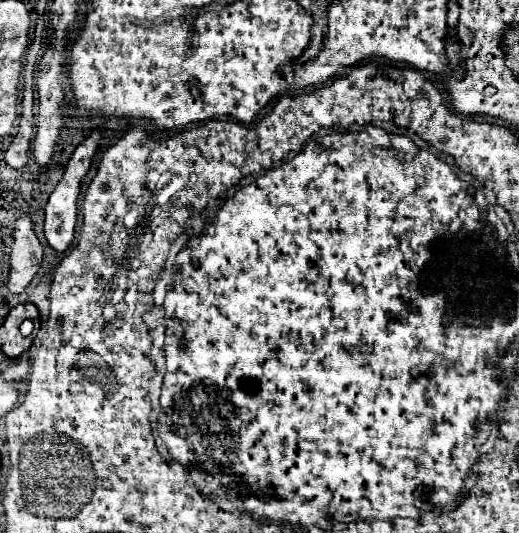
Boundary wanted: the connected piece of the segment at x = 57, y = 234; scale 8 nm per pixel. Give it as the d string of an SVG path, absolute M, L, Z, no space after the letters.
M95 127L89 133L89 137L85 137L85 141L75 149L73 157L67 163L63 179L59 181L59 185L55 187L55 191L51 193L51 197L49 197L47 205L45 205L45 239L55 251L65 251L73 241L75 223L77 223L77 199L79 199L79 193L81 193L81 181L89 171L91 157L95 155L95 151L99 147L99 141L101 141L101 127Z

